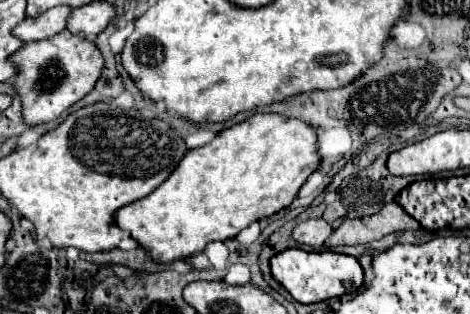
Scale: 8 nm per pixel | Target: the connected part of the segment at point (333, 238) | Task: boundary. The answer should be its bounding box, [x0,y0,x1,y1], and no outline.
[325,202,421,248]

